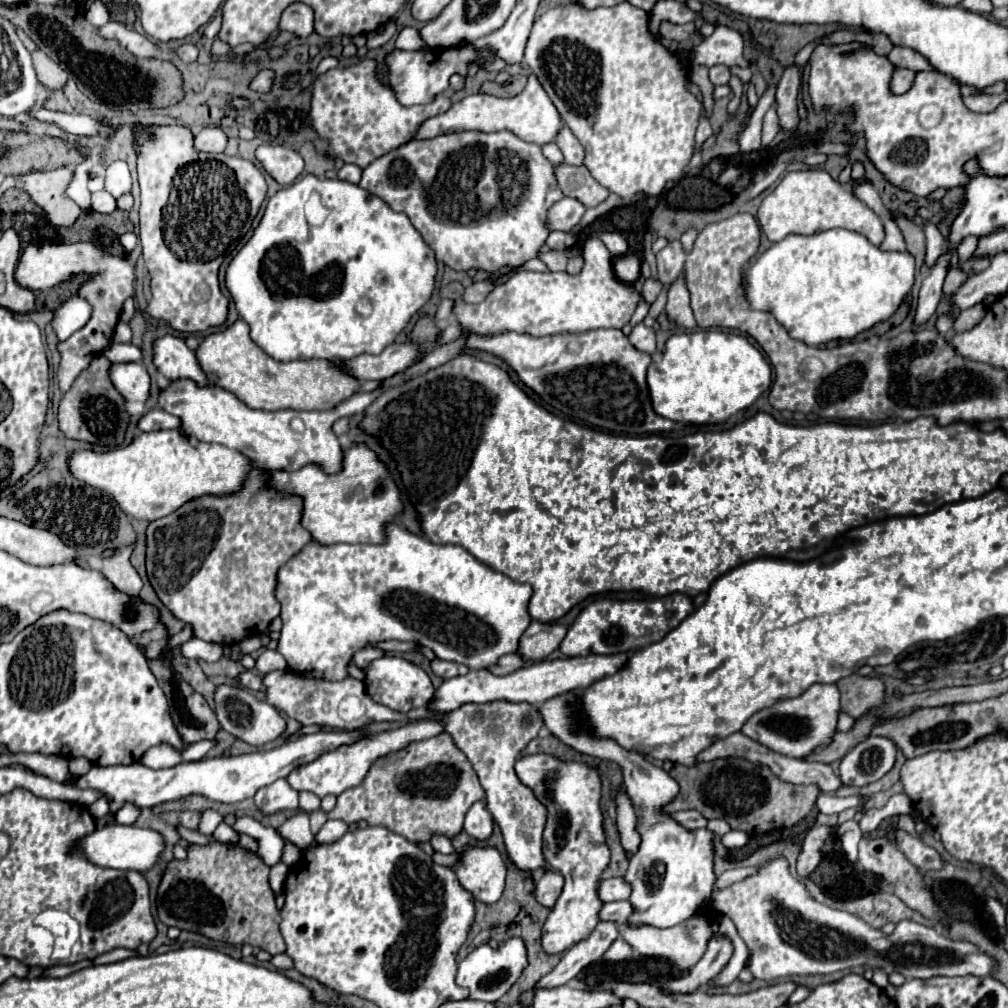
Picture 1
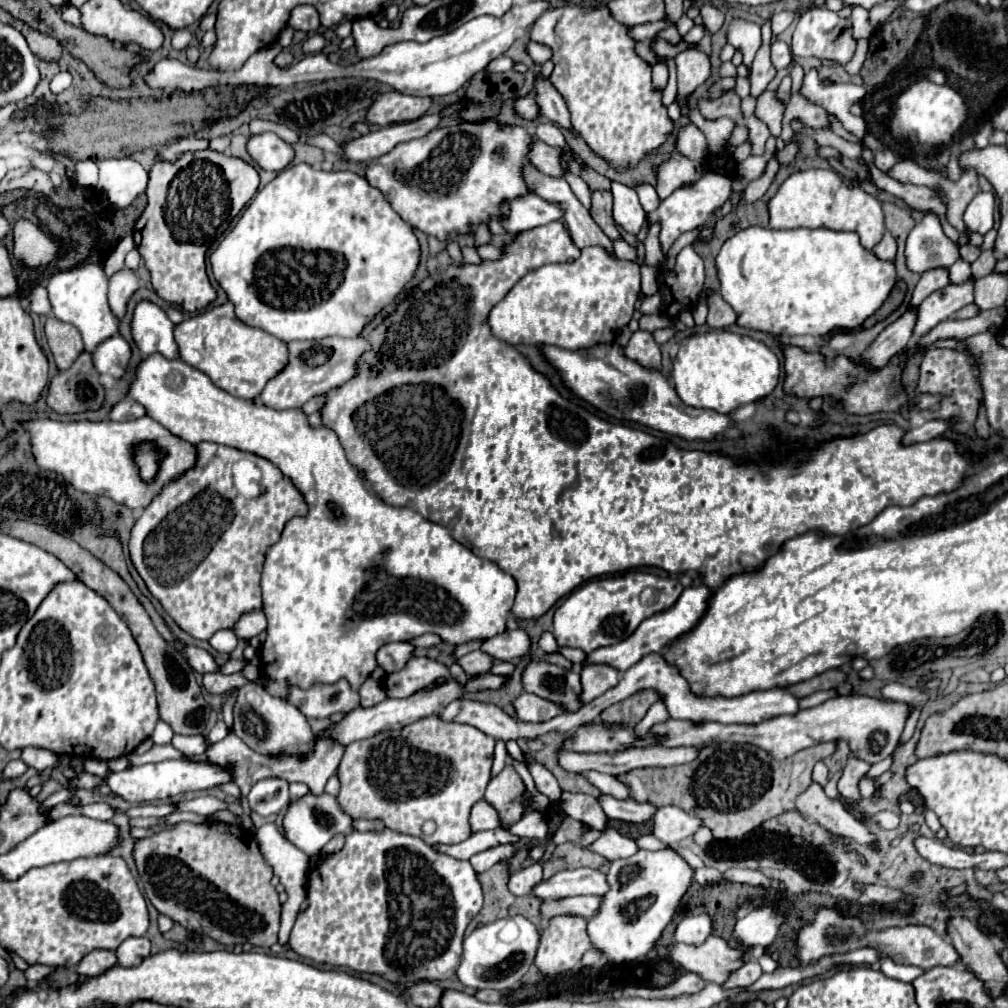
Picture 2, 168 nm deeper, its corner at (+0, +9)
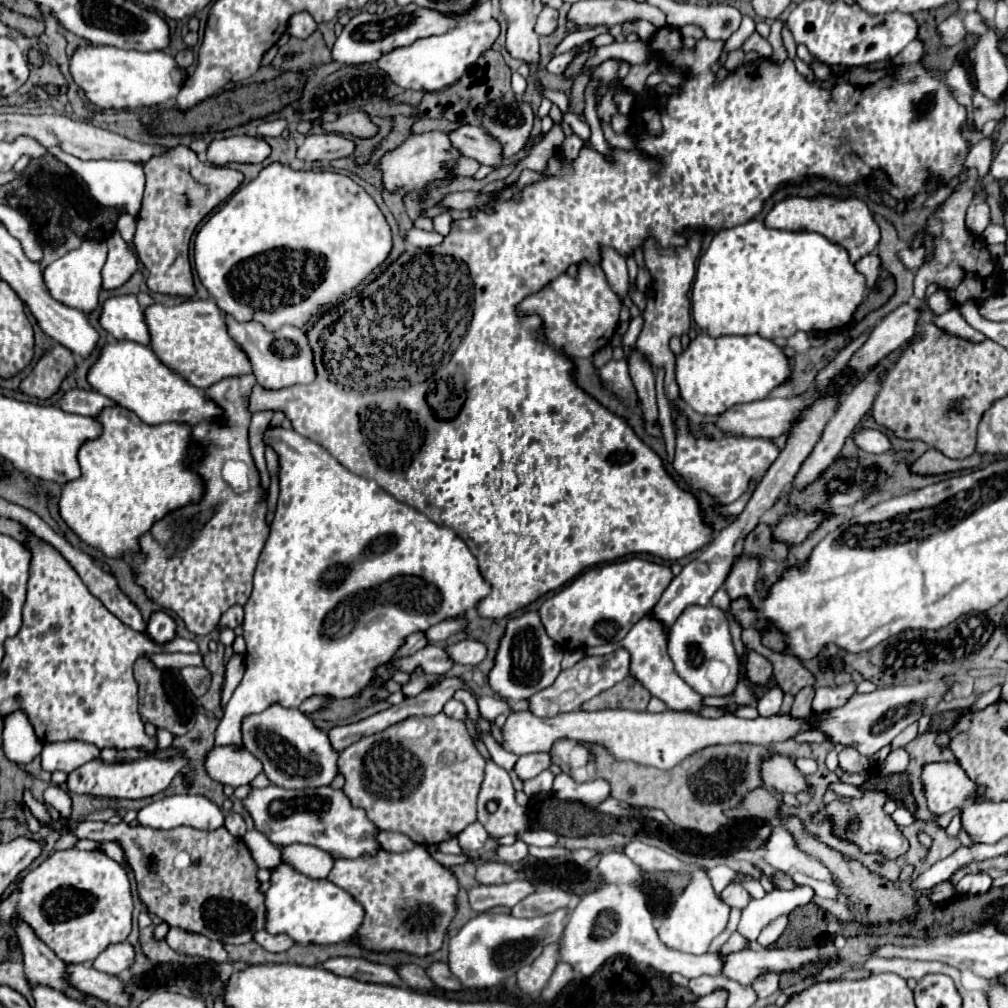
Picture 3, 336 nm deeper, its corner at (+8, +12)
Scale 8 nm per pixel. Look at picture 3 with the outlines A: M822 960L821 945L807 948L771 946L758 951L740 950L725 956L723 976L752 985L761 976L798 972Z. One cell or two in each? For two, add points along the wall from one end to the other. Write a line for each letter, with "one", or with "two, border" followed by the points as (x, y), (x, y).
A: one

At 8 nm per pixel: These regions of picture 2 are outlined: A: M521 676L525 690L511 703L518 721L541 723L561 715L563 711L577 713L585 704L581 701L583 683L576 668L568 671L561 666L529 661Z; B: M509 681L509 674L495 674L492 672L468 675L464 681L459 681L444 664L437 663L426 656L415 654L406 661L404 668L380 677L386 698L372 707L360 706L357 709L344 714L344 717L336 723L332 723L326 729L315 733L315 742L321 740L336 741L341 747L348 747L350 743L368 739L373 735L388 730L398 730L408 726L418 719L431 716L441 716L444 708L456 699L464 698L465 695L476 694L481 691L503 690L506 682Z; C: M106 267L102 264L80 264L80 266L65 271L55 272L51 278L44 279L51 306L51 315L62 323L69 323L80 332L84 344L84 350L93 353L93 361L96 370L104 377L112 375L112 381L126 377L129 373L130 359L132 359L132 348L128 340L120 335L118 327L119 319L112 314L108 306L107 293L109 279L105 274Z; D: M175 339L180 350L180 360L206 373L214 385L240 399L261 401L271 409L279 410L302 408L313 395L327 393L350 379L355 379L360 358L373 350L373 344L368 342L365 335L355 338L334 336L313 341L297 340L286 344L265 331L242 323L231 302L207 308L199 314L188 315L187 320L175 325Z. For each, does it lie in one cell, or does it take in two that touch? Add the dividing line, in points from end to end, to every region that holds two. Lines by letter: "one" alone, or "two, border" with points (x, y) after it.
A: two, border (524, 691), (546, 698), (564, 710)
B: two, border (450, 675), (440, 676), (431, 686), (415, 690), (407, 696), (386, 698)
C: two, border (119, 334), (106, 338), (93, 352)
D: two, border (287, 343), (287, 364), (262, 389), (259, 400)

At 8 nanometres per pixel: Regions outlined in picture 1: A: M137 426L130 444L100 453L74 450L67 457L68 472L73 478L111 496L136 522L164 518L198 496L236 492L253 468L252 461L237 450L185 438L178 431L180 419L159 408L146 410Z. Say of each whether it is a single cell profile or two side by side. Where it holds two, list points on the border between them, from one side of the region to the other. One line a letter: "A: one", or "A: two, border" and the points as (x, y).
A: two, border (177, 430), (175, 428), (165, 428), (138, 431)

